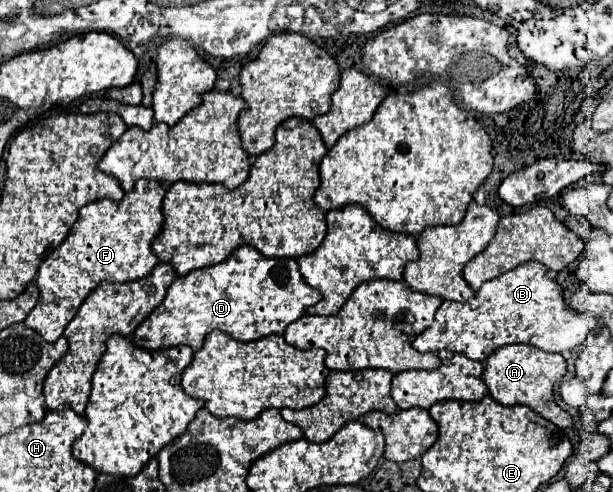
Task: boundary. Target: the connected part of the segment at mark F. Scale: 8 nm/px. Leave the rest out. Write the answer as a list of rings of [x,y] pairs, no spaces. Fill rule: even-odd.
[[[138,180],[134,184],[134,188],[130,192],[126,192],[120,202],[112,202],[112,200],[102,198],[102,200],[90,202],[84,208],[80,208],[78,220],[70,228],[66,240],[58,248],[54,248],[42,260],[42,264],[38,268],[36,284],[40,288],[40,298],[38,298],[38,304],[26,316],[24,324],[34,328],[36,332],[40,332],[40,336],[48,342],[58,340],[62,336],[66,324],[76,316],[84,298],[100,282],[104,282],[104,280],[108,280],[108,282],[132,282],[132,280],[140,280],[146,274],[150,274],[152,268],[158,262],[156,254],[152,252],[152,242],[156,240],[156,236],[162,232],[162,226],[164,226],[164,216],[162,216],[164,194],[166,194],[166,190],[162,188],[162,182],[158,182],[158,180]]]

